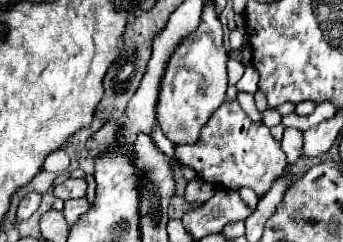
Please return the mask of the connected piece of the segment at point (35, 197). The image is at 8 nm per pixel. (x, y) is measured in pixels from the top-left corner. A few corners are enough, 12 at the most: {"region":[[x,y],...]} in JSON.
{"region":[[40,194],[20,200],[16,220],[26,220],[38,210]]}

